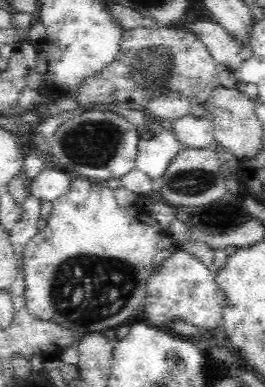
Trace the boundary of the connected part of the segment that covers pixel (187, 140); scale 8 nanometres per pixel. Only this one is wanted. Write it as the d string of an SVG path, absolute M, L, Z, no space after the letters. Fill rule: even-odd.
M192 114L186 116L184 120L178 120L172 126L172 132L182 144L182 150L204 150L210 146L216 146L212 126L206 116L194 118Z

